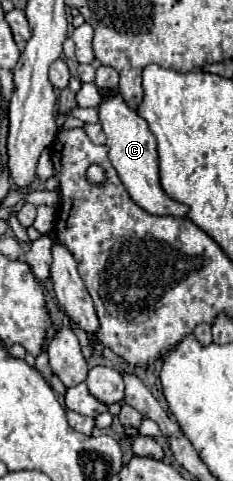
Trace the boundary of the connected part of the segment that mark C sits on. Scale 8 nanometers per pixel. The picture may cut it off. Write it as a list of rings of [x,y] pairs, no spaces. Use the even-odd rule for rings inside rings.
[[[105,90],[101,96],[101,104],[97,106],[99,122],[103,126],[103,132],[107,134],[107,146],[109,146],[109,160],[115,166],[127,194],[133,198],[137,206],[147,210],[149,214],[157,216],[187,216],[189,208],[181,202],[171,200],[161,184],[159,184],[159,168],[157,168],[157,144],[155,136],[147,126],[147,120],[141,118],[135,110],[131,110],[119,90]]]

